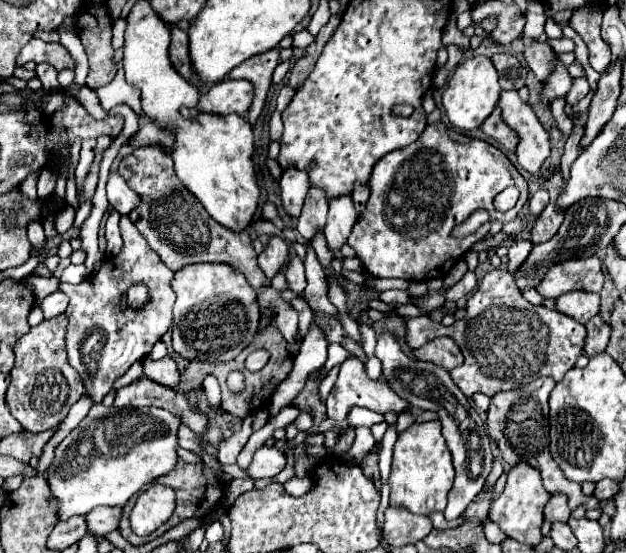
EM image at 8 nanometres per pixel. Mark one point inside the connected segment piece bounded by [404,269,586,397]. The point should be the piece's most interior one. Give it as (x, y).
(506, 341)

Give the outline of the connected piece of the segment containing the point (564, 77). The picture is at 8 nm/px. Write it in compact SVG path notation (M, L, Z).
M556 61L556 71L552 73L552 77L544 83L544 103L550 103L554 97L560 97L560 95L566 95L568 89L572 85L572 77L568 75L566 67Z

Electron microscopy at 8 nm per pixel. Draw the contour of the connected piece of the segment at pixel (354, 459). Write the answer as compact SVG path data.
M358 427L358 429L356 429L354 445L352 445L352 449L344 455L344 459L346 459L348 463L360 463L362 457L372 451L374 443L376 443L376 439L372 437L370 429L368 429L368 427Z

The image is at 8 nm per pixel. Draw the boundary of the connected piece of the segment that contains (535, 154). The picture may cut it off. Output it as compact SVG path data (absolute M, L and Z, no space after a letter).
M502 91L498 107L502 109L504 121L520 135L520 143L516 147L518 163L528 173L538 173L550 155L548 131L536 119L532 107L520 99L518 91Z

